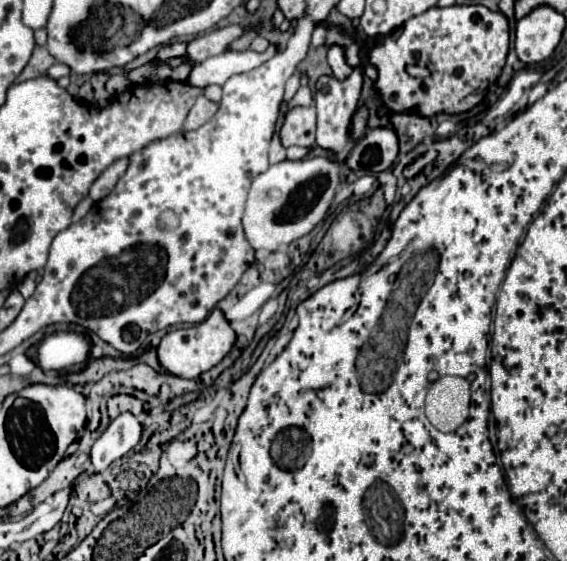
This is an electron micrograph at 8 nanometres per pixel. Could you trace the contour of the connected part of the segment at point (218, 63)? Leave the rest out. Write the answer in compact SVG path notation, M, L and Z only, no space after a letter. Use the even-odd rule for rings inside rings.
M270 44L268 50L262 54L258 54L254 50L246 50L246 52L224 52L224 54L206 58L204 62L194 66L194 70L190 74L190 84L200 86L200 88L206 88L210 84L222 86L230 76L258 68L260 64L270 60L276 52L278 52L278 48L274 44Z

